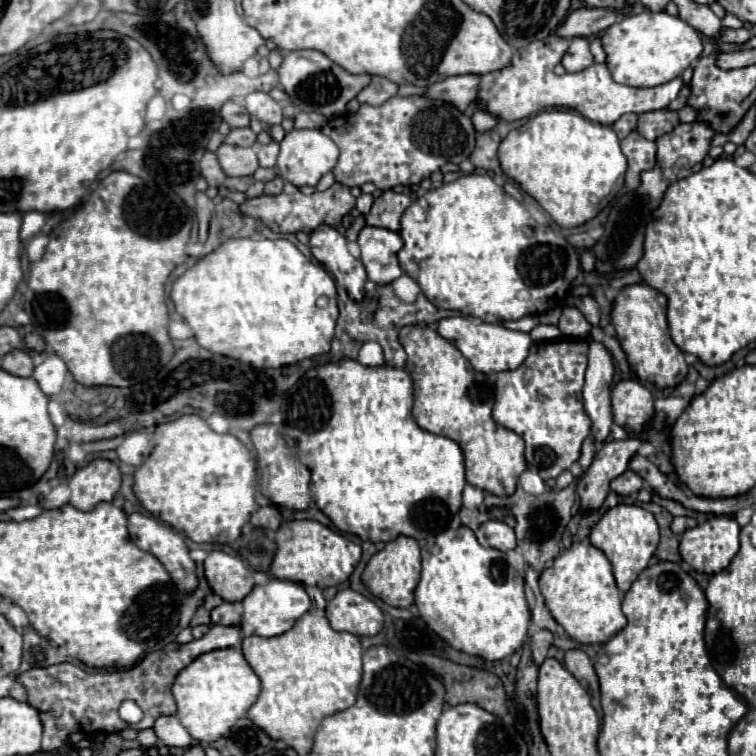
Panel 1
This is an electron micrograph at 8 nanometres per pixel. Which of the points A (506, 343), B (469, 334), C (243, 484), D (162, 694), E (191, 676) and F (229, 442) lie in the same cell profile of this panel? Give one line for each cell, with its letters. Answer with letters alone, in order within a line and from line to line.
A B
C F
D
E

